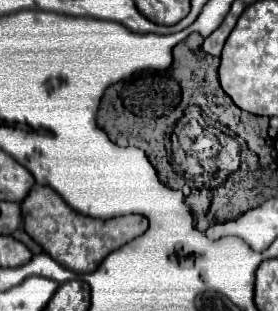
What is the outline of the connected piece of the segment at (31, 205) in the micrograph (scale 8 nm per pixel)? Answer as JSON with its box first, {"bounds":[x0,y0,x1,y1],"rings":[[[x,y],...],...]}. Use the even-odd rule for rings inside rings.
{"bounds":[20,184,148,274],"rings":[[[36,184],[30,190],[30,194],[22,200],[20,208],[24,216],[24,230],[46,250],[46,254],[50,254],[56,262],[60,262],[64,268],[76,274],[94,272],[112,250],[124,246],[126,242],[134,240],[136,236],[148,230],[148,220],[146,216],[140,216],[140,214],[98,220],[98,218],[84,216],[80,212],[74,212],[62,200],[62,196],[50,186]]]}

